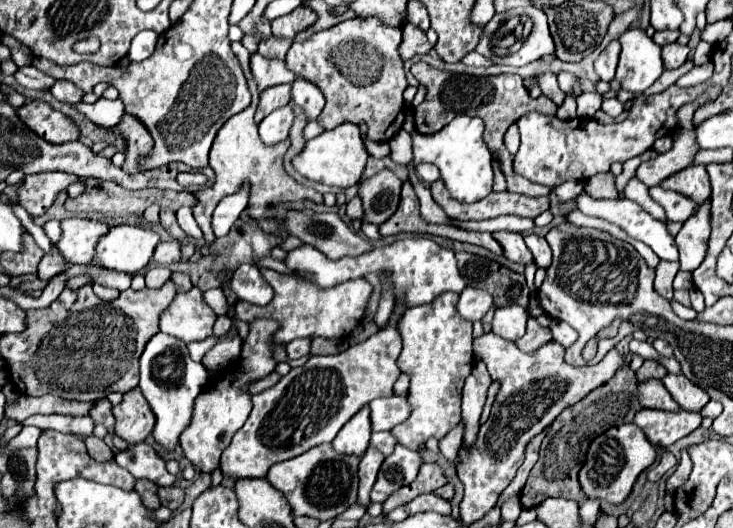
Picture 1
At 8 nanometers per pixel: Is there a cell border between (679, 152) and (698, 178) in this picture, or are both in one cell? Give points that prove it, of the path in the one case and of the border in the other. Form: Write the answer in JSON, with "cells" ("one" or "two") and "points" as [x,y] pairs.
{"cells":"two","points":[[660,186],[664,179],[668,179],[670,175],[675,175],[678,171],[682,171],[682,169],[693,164]]}

